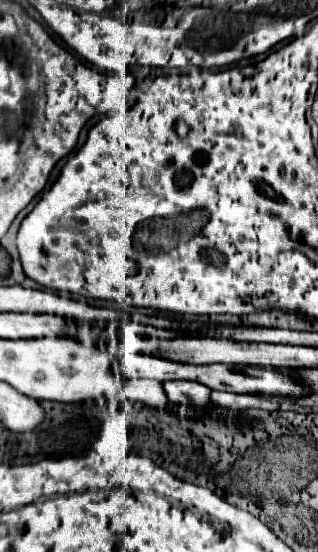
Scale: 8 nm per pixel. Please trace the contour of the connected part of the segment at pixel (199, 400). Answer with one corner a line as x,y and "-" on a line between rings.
165,381
163,391
171,403
195,405
195,407
209,407
209,393
211,389
195,383
195,381

